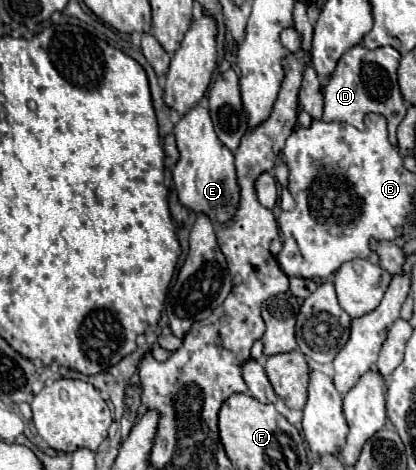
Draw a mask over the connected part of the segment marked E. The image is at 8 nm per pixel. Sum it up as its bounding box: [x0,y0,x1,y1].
[172,104,240,224]

